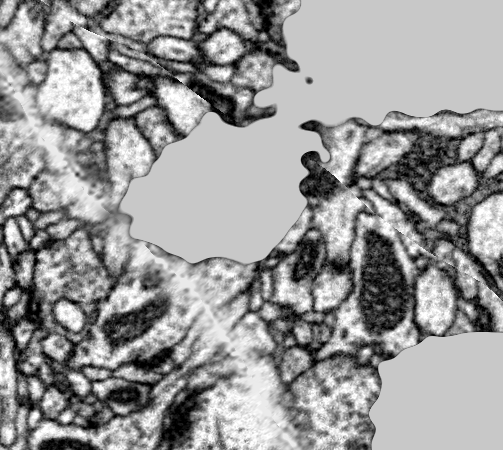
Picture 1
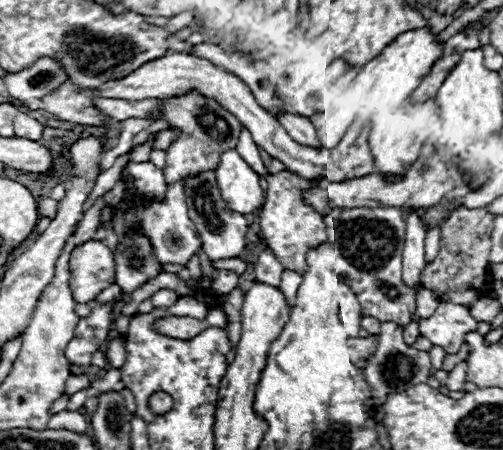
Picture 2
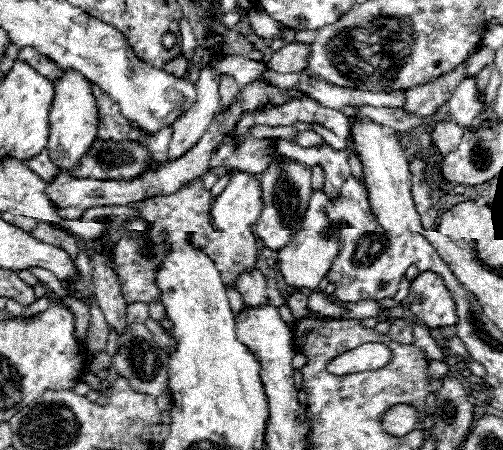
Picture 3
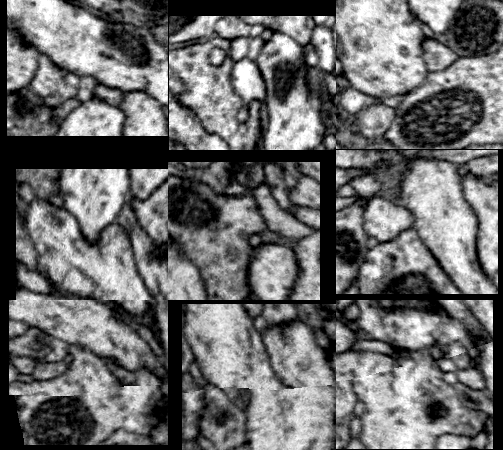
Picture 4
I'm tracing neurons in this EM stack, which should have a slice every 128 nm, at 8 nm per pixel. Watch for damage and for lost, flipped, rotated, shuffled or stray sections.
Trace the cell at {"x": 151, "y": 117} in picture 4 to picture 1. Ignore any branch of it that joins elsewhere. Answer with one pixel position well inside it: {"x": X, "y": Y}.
{"x": 133, "y": 169}

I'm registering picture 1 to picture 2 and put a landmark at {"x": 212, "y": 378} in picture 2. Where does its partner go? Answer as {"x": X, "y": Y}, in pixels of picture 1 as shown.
{"x": 314, "y": 427}

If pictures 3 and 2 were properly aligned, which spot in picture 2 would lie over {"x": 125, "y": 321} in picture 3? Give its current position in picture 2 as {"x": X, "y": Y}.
{"x": 403, "y": 332}

